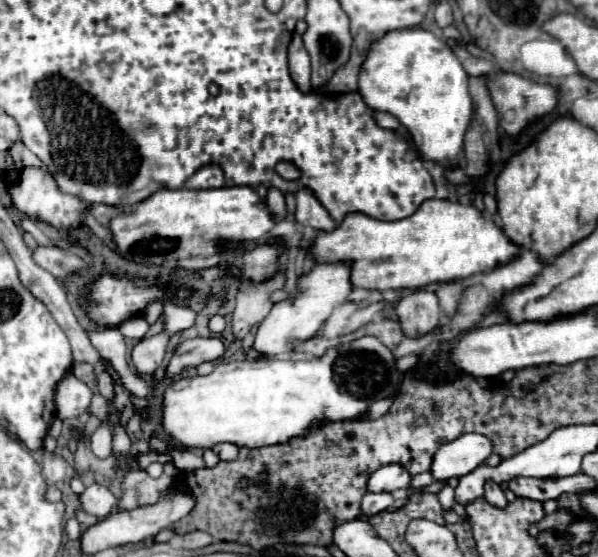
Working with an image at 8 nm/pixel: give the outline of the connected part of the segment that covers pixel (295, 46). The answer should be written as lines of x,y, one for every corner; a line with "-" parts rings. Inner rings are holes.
293,35
293,41
289,45
289,73
293,83
297,85
299,91
309,93
311,91
311,63
309,63
309,53
303,47
301,35

